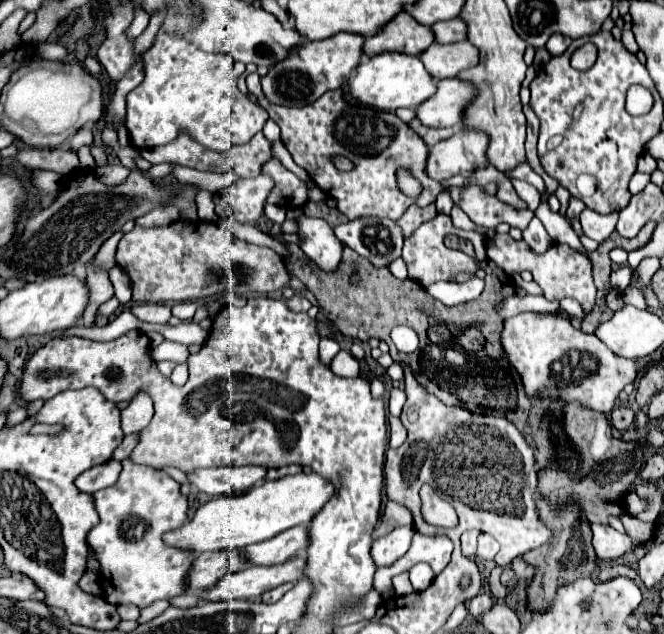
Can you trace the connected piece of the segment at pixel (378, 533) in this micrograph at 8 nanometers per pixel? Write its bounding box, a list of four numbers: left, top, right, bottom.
[374,501,412,539]

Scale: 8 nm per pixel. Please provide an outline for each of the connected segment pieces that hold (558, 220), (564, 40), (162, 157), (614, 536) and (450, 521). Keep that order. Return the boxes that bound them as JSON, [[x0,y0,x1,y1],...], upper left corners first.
[[534,201,586,253],[546,33,572,55],[140,133,190,167],[592,523,644,559],[420,485,458,527]]

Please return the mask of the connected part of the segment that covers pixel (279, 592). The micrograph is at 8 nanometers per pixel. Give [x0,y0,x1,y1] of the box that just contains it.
[262,583,294,604]

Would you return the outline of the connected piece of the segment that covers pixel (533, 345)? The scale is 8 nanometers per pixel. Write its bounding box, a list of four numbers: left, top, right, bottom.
[502,313,640,413]

